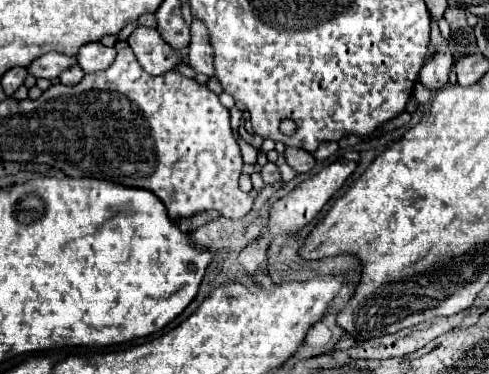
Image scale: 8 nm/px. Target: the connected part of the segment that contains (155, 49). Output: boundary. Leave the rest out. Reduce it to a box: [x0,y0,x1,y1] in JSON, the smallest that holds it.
[127,27,181,75]

